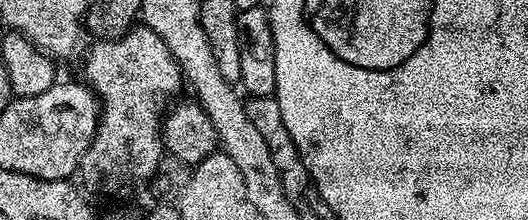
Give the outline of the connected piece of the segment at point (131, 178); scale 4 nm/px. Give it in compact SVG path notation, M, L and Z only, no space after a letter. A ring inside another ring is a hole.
M143 23L128 29L122 37L113 41L98 40L96 44L85 61L84 80L99 98L99 120L97 134L93 136L93 142L89 144L89 149L81 160L79 177L85 180L86 190L89 188L97 193L118 193L119 196L125 197L140 185L141 188L148 186L157 174L163 156L163 114L174 100L172 97L176 95L177 88L183 85L183 76L167 43L163 43L163 39L159 39L159 35Z

